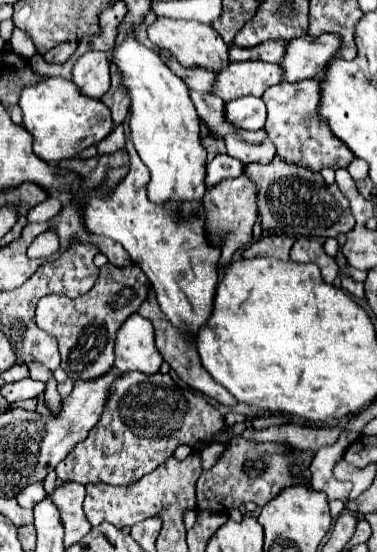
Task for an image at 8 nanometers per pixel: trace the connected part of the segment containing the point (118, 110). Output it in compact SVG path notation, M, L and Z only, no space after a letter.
M111 71L111 87L101 97L101 101L111 109L111 119L115 127L121 125L129 113L129 97L125 95L125 89L121 87L121 75L115 75L115 71Z

